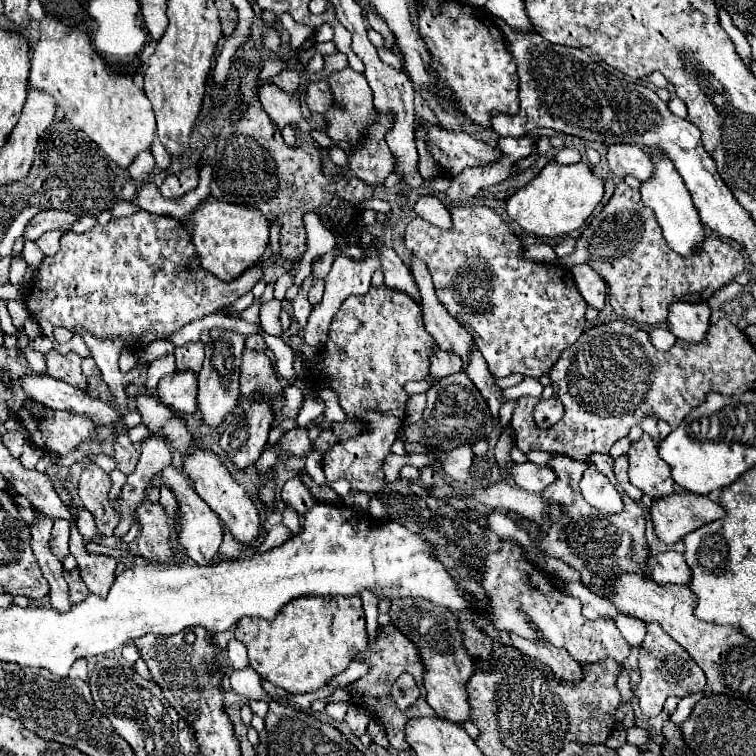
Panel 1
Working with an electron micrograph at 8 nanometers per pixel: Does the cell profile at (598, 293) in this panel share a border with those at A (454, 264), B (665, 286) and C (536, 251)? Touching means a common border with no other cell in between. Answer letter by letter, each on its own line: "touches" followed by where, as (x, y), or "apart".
A: touches (576, 287)
B: touches (597, 272)
C: apart

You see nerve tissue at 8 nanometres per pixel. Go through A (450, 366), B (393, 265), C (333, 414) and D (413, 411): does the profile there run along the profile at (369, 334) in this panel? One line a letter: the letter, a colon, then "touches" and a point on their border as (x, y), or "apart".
A: touches (429, 362)
B: touches (404, 293)
C: touches (337, 400)
D: touches (405, 409)

